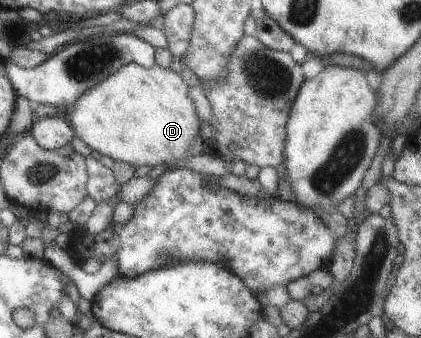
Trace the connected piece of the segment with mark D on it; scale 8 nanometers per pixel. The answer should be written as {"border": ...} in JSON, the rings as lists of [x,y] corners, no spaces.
{"border":[[[136,63],[125,64],[120,70],[113,72],[100,84],[85,91],[82,96],[66,109],[66,120],[80,140],[91,149],[102,155],[110,156],[133,167],[150,166],[154,168],[162,162],[174,166],[180,161],[191,157],[190,145],[200,134],[202,120],[196,113],[194,102],[188,94],[189,86],[184,79],[170,68],[158,64],[144,68]]]}

